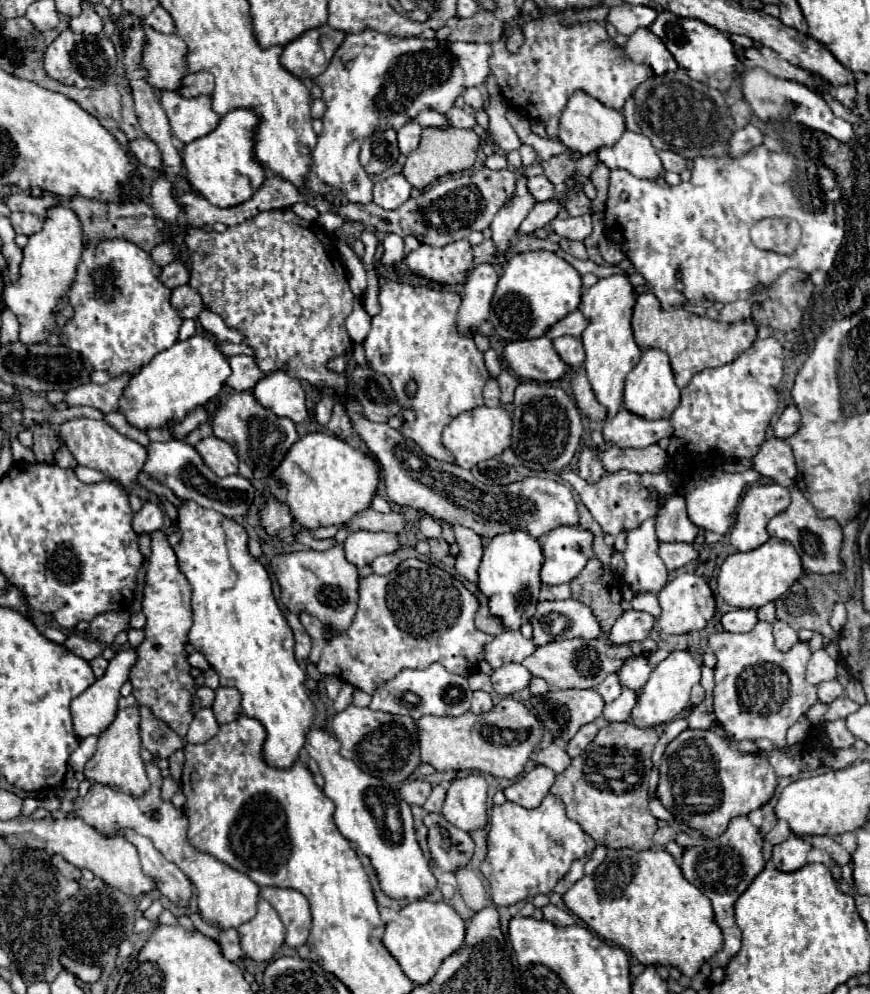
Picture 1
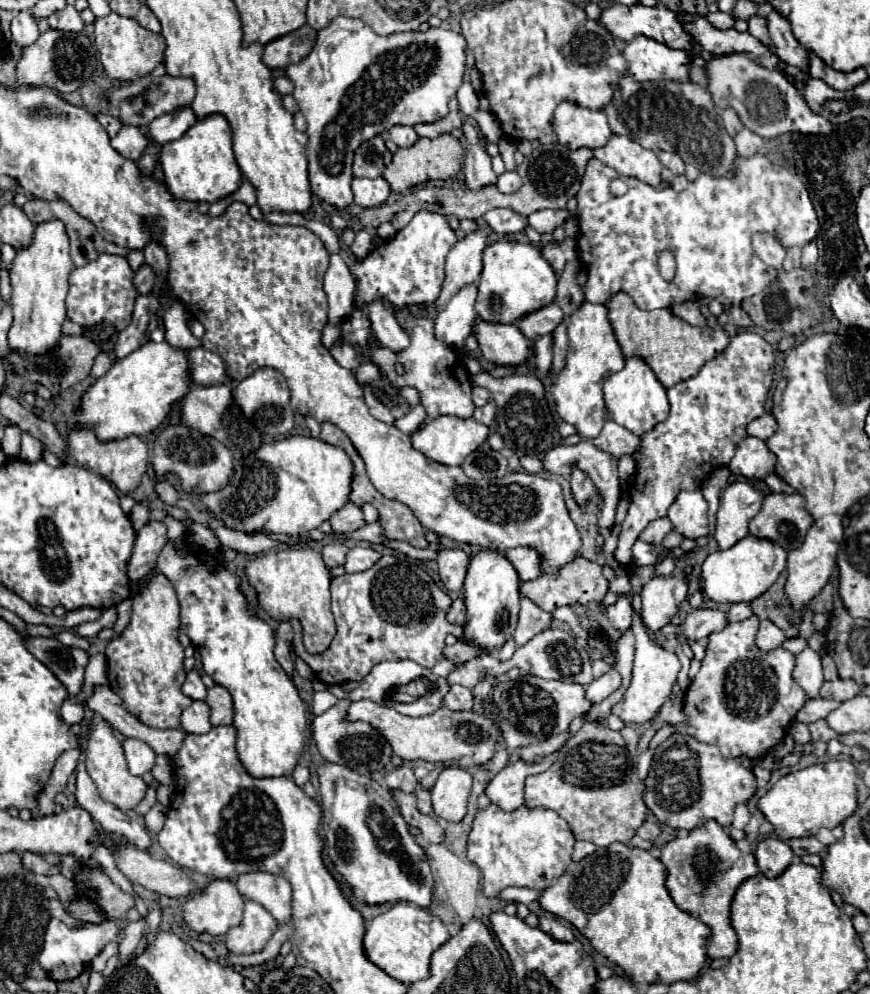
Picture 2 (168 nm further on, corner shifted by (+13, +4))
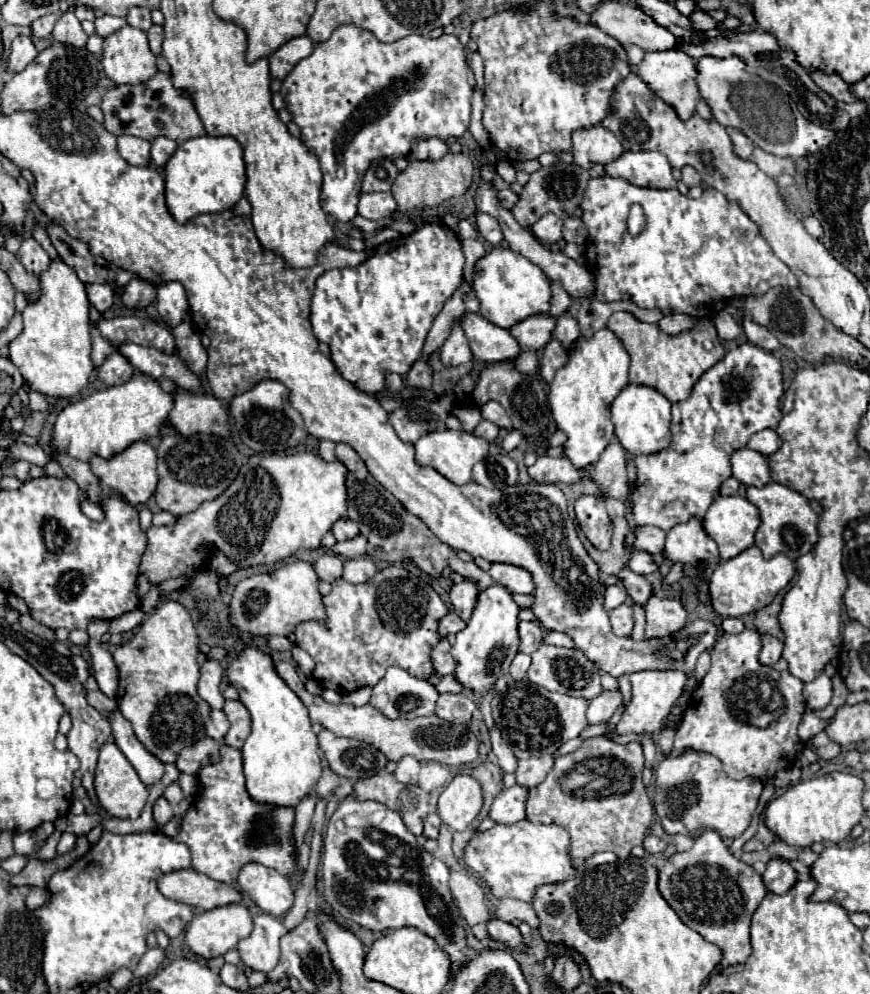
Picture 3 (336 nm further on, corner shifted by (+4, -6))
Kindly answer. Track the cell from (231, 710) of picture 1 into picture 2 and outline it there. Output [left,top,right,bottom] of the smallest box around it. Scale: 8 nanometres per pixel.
[205,685,233,725]

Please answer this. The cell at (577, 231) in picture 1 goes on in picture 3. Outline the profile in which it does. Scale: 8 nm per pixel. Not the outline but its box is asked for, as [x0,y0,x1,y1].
[532,213,562,245]

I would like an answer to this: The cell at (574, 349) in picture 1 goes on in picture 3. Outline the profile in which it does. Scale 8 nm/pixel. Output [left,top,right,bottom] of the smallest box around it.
[540,339,568,383]

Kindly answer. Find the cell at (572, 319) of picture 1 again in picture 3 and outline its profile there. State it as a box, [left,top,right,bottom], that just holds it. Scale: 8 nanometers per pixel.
[510,315,556,351]

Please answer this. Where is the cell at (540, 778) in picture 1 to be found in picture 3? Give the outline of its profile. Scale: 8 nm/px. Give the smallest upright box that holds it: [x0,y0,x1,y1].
[490,785,528,823]

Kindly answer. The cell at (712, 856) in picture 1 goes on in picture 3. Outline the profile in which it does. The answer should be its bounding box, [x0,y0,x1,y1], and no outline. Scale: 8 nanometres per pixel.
[658,831,766,967]

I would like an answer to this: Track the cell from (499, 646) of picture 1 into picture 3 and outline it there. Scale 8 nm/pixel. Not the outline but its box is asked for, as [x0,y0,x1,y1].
[432,639,456,675]

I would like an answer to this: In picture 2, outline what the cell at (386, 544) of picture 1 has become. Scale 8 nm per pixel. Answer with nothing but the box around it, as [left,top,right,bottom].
[321,543,347,569]

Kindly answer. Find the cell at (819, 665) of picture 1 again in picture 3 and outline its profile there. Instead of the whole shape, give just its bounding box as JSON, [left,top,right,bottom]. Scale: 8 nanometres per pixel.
[804,671,832,709]

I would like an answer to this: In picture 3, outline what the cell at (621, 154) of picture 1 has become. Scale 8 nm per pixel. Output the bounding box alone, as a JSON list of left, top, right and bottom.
[604,151,676,189]

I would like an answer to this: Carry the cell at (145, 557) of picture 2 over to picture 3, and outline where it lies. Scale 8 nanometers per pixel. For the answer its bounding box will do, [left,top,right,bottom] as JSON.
[140,451,348,583]

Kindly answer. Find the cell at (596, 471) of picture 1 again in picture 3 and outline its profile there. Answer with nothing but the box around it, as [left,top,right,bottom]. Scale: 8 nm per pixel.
[574,495,612,549]

